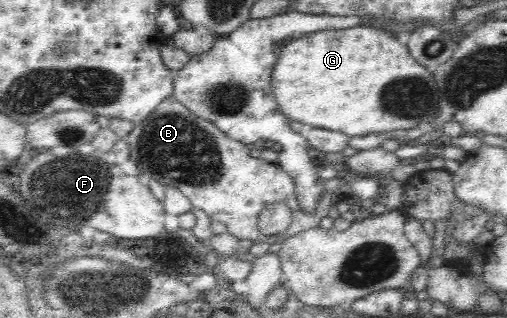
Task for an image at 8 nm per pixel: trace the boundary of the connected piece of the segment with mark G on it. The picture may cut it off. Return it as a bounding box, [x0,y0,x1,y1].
[271,25,440,138]

